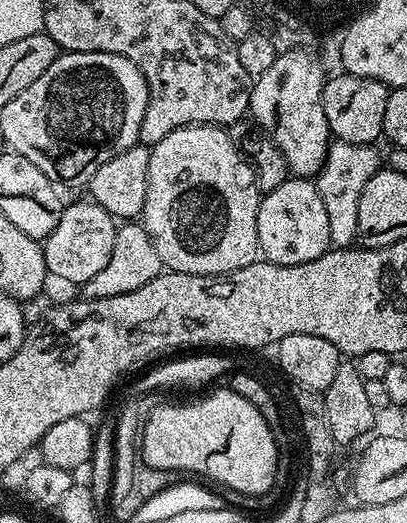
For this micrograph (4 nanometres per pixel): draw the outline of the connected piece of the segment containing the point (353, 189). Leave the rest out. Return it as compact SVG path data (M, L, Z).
M333 141L328 147L328 155L320 173L315 175L318 196L322 196L322 204L326 204L326 216L330 216L330 240L333 247L348 248L357 241L358 196L362 196L362 188L366 188L370 176L382 169L380 154L376 149L375 145Z

